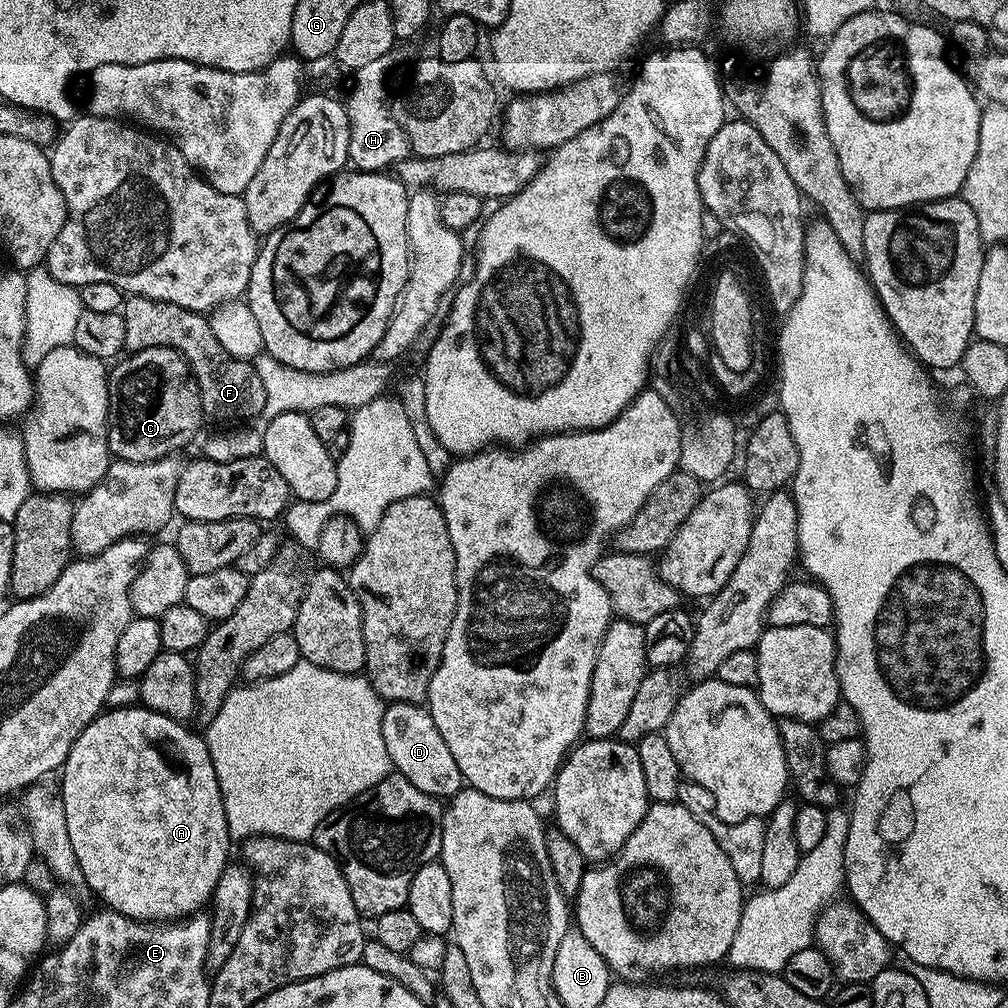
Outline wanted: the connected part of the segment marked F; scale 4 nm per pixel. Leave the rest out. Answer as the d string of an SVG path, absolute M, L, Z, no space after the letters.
M128 296L124 301L122 315L126 322L125 349L129 353L147 348L172 348L183 354L192 367L192 377L200 391L200 401L205 417L211 420L230 420L226 422L252 422L252 419L263 413L266 406L266 390L262 390L262 378L258 378L255 363L246 360L235 360L226 350L222 350L222 342L214 338L212 321L207 315L186 310L182 306L174 306L174 302L162 302L145 296Z

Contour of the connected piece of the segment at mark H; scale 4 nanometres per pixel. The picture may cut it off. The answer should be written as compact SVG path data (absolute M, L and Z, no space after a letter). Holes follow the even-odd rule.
M395 55L374 58L368 68L355 69L356 81L348 92L346 107L350 122L350 142L348 143L348 164L357 172L384 172L401 160L408 159L410 149L408 139L398 122L392 118L389 104L388 79L395 66ZM385 99L385 100L384 100Z

